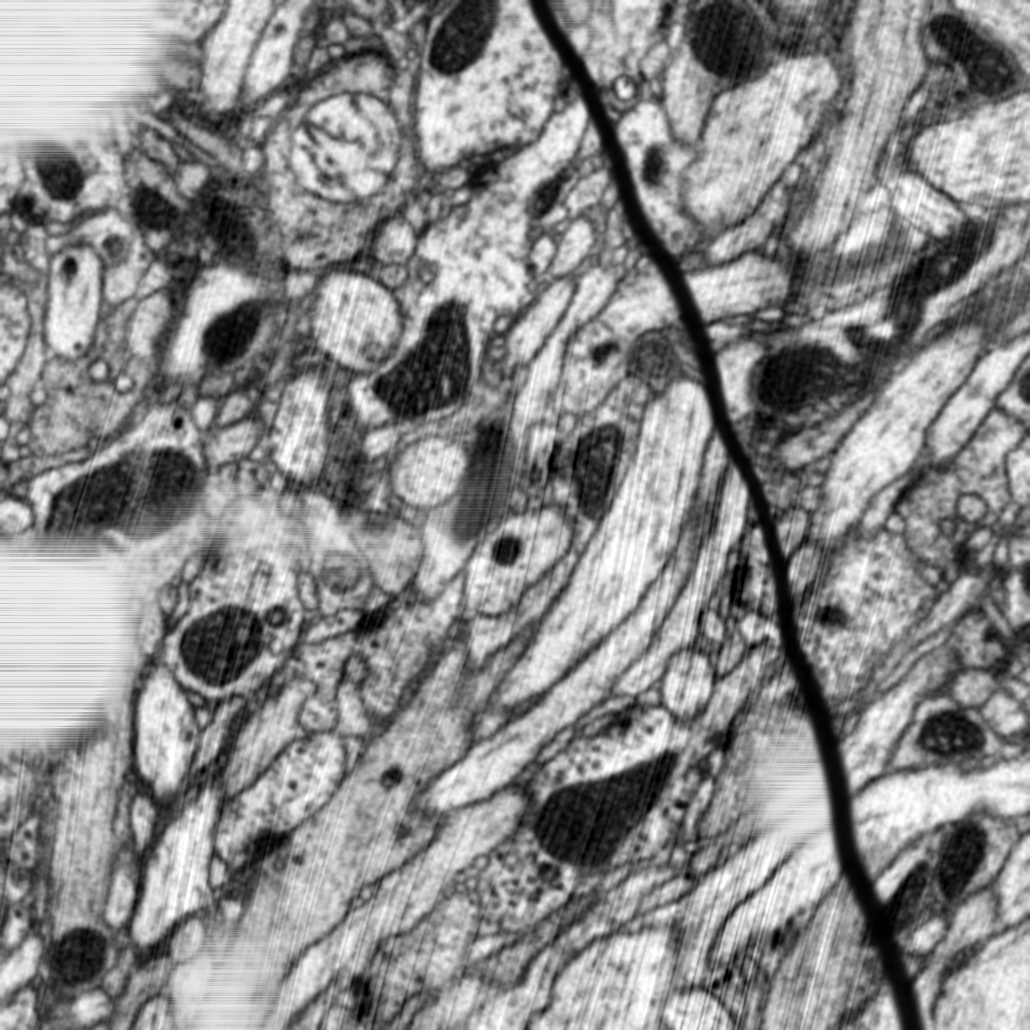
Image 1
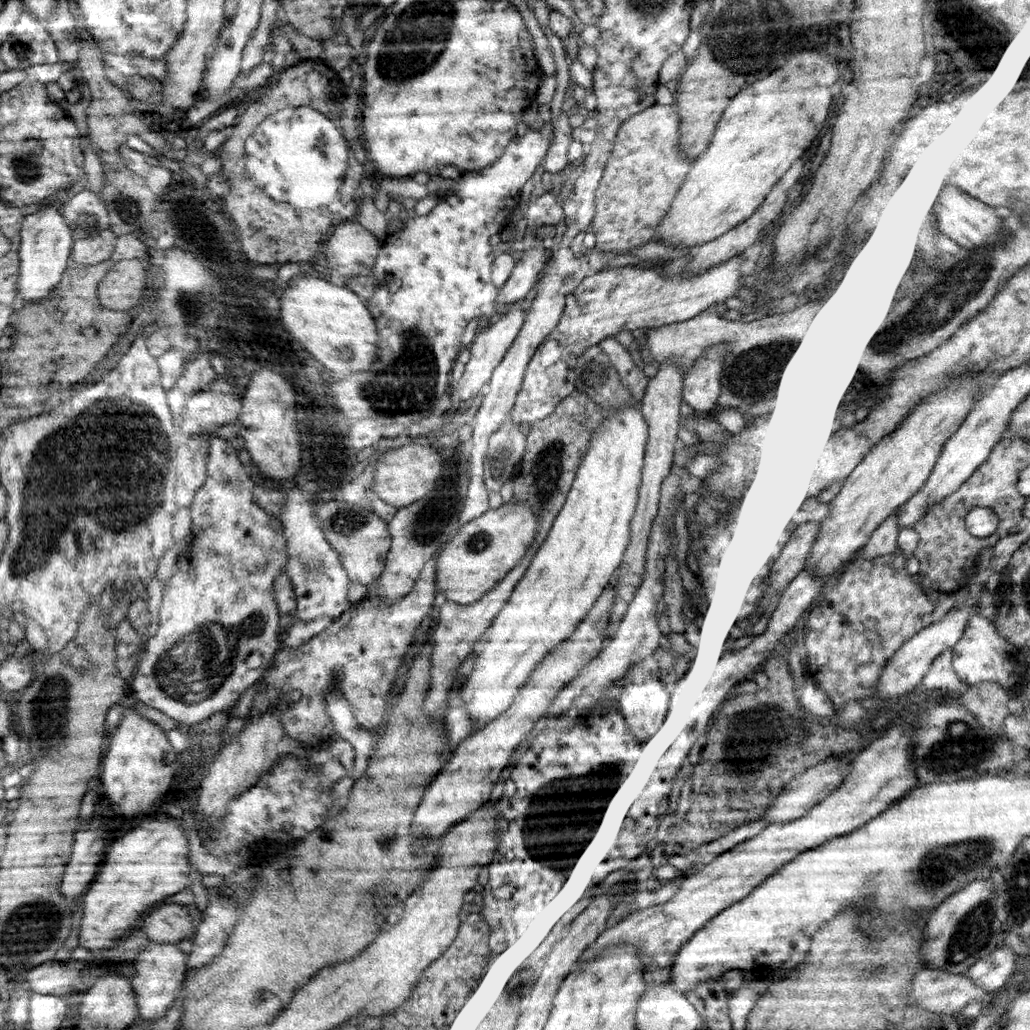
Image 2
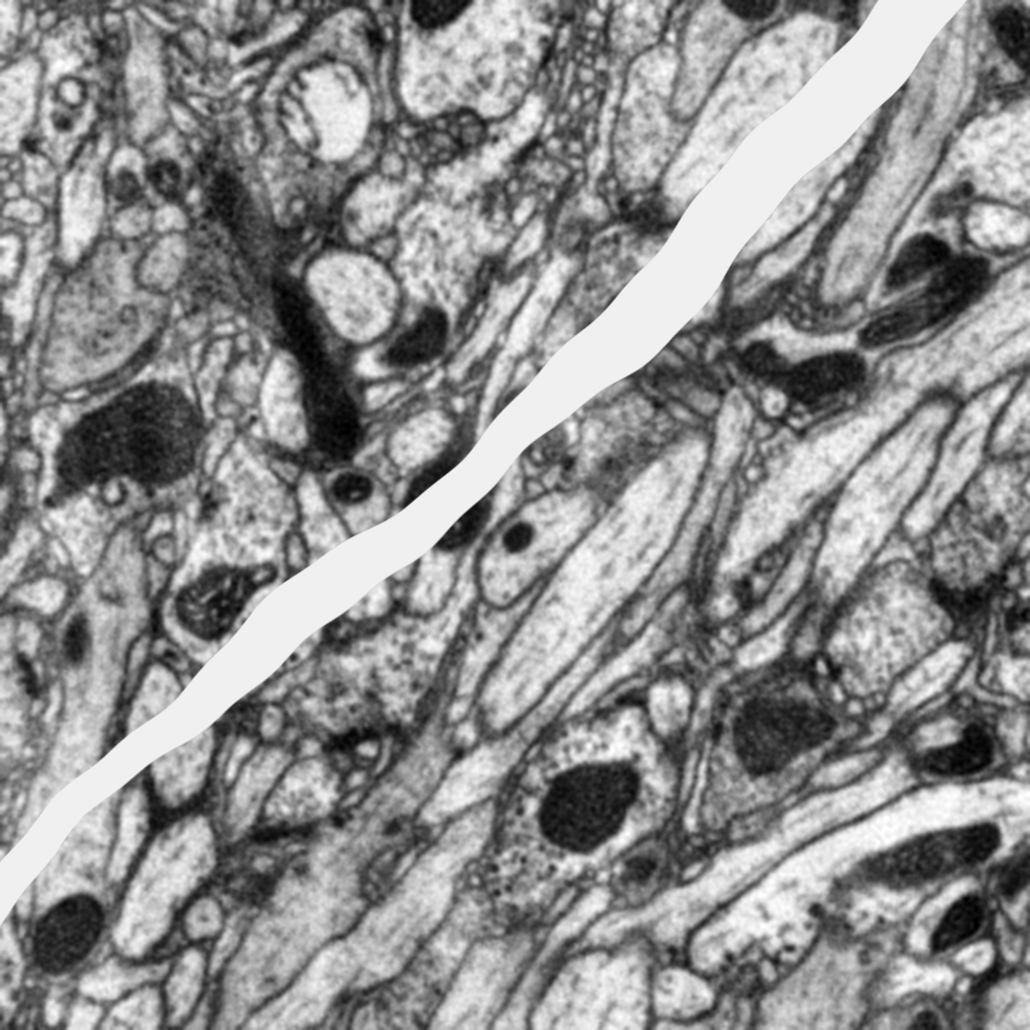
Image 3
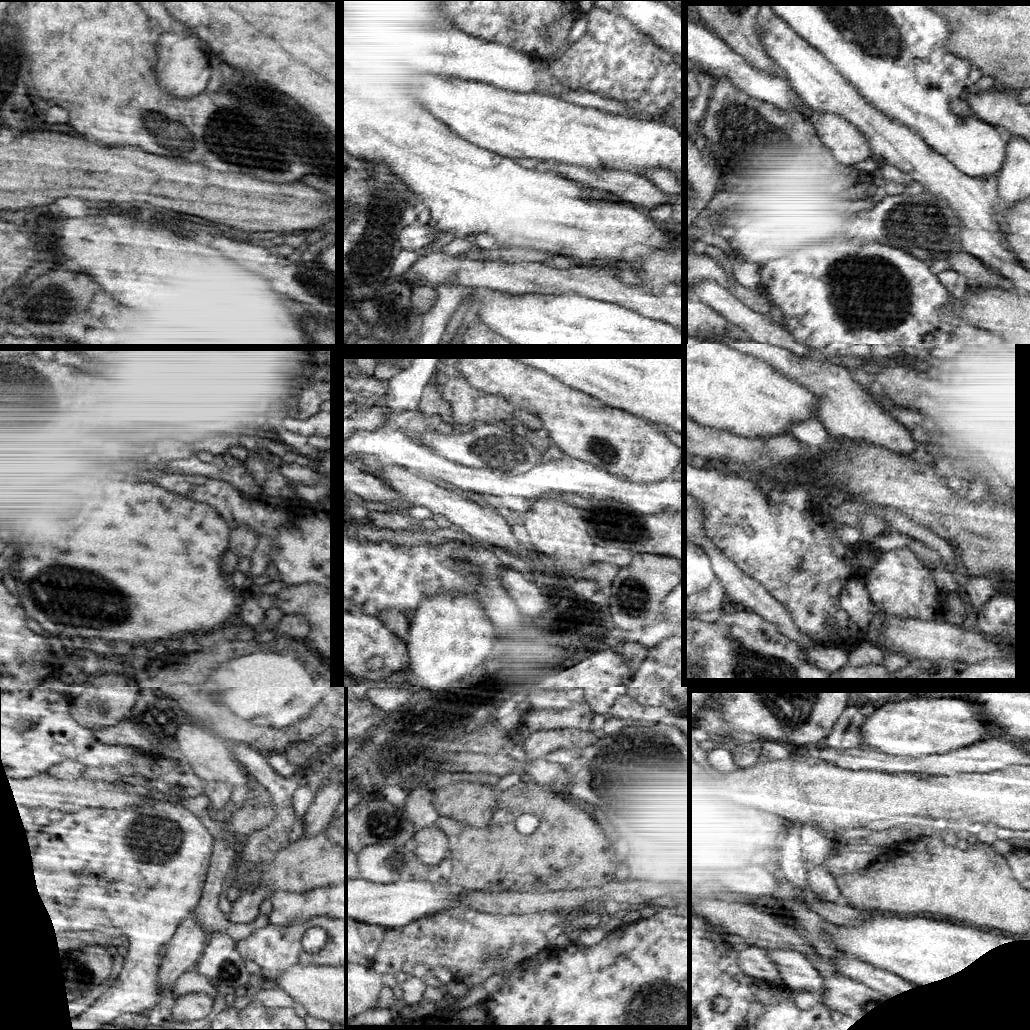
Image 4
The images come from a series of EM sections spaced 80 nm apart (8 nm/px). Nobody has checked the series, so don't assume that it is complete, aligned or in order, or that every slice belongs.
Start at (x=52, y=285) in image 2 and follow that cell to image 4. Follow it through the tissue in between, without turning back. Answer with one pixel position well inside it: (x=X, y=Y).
(x=391, y=904)

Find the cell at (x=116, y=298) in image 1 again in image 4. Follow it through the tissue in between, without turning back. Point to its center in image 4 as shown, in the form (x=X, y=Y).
(x=431, y=845)

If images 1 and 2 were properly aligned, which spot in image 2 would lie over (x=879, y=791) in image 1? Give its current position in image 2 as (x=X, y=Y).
(x=923, y=799)

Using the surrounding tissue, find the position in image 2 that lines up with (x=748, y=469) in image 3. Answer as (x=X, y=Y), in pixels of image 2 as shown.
(x=682, y=466)

